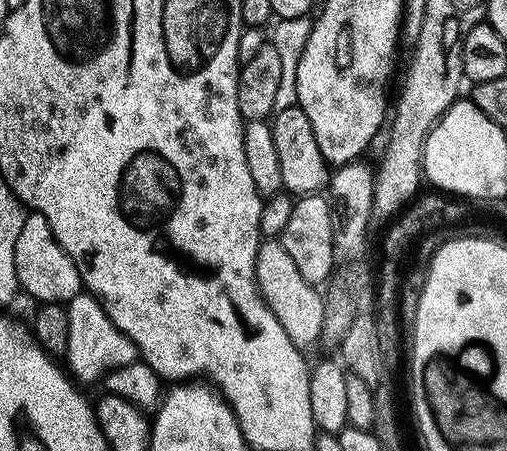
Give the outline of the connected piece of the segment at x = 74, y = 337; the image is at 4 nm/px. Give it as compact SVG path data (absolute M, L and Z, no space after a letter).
M87 293L75 295L66 306L70 321L66 367L77 384L85 385L84 383L92 383L95 379L96 382L103 380L108 372L117 371L119 367L137 362L136 346L116 328L114 321L110 321L110 317L93 295Z

